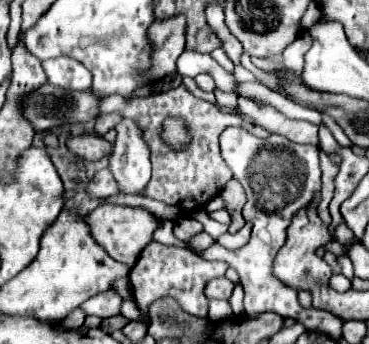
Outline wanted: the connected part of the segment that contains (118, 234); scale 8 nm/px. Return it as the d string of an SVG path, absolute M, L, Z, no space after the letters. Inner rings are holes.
M99 205L91 215L87 215L87 223L91 225L93 237L99 245L115 259L125 263L129 269L135 265L137 255L145 245L151 243L155 229L161 225L161 219L141 207L125 207L125 205Z

